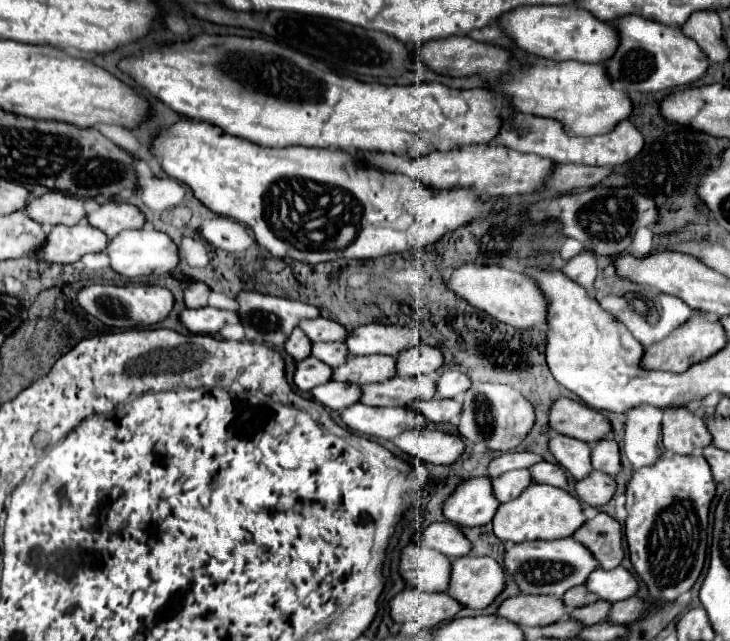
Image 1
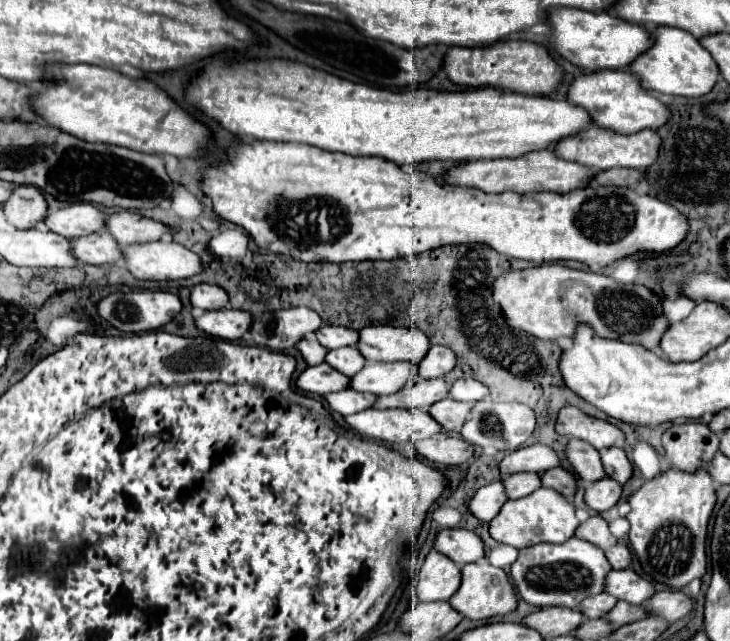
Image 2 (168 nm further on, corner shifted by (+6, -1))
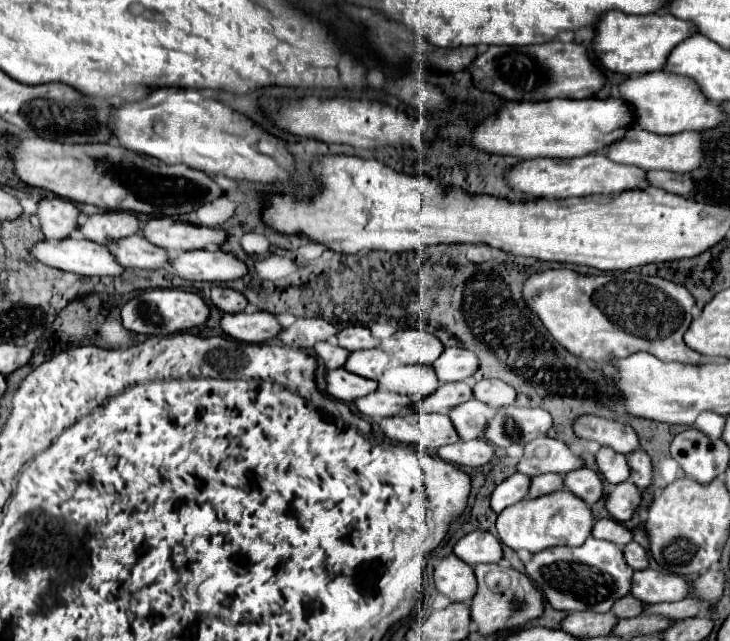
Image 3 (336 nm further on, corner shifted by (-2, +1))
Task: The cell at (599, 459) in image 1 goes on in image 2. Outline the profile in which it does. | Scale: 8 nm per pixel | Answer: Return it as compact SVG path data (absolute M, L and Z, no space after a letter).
M610 447L610 449L600 451L600 455L602 455L602 463L604 463L608 475L610 475L612 479L616 479L620 485L624 485L624 483L634 475L632 463L628 461L624 449L620 449L620 447Z

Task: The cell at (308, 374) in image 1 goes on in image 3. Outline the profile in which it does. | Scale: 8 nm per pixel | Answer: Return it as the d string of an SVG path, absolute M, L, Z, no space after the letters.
M342 367L326 373L326 393L330 397L346 401L346 403L372 393L376 387L378 387L376 381L358 377L358 375L350 373L350 371L342 369Z

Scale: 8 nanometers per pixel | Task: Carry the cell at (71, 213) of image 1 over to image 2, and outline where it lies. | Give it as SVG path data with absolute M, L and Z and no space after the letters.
M74 203L58 211L48 211L46 227L66 239L106 231L106 215L92 203Z

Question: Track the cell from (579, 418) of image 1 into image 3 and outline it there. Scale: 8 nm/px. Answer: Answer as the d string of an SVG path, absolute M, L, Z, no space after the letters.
M580 415L574 419L574 435L598 441L618 453L632 453L638 449L638 435L630 425L602 419L598 415Z

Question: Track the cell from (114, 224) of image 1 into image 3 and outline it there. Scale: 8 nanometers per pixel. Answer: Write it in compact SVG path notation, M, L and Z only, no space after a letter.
M150 217L142 225L140 235L166 251L206 249L226 241L226 233L222 229L198 227L172 217Z

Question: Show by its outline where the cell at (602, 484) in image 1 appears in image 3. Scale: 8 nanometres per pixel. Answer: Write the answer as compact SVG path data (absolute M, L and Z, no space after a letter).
M632 481L612 485L606 495L606 509L616 521L630 519L638 503L640 503L640 489Z

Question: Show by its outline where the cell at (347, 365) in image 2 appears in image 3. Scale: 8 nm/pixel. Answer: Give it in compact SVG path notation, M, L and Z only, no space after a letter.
M362 349L362 351L352 351L348 355L344 369L366 379L376 379L380 373L388 369L388 365L390 365L390 357L384 351Z

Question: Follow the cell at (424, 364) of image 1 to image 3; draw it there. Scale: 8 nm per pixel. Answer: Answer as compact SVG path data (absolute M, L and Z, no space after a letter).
M448 347L432 365L442 383L464 381L478 369L478 359L472 351L462 347Z

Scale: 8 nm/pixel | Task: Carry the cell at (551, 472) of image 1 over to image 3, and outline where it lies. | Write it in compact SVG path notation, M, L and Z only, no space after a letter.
M574 469L564 475L564 487L572 491L576 497L584 499L588 505L596 503L602 497L602 481L592 469Z

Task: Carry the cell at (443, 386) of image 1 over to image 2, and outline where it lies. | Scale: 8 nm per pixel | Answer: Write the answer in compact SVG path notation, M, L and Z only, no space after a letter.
M458 379L452 387L450 387L450 397L454 397L456 401L482 401L490 395L488 387L476 379Z

